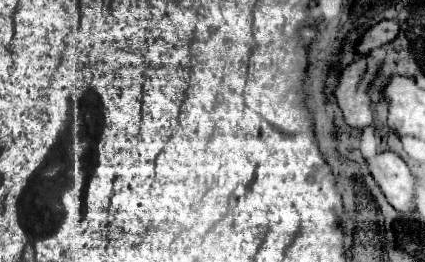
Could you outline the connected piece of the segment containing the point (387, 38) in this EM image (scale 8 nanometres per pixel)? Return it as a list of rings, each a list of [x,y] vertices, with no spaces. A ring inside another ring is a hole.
[[[380,21],[376,25],[372,25],[356,43],[356,49],[360,53],[368,53],[374,47],[380,47],[384,43],[390,43],[394,37],[398,35],[398,23],[394,21]]]

